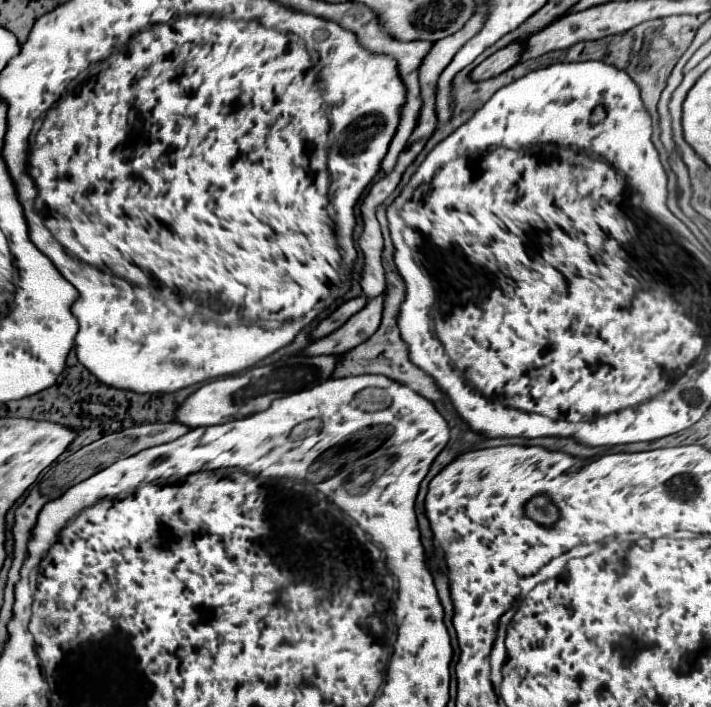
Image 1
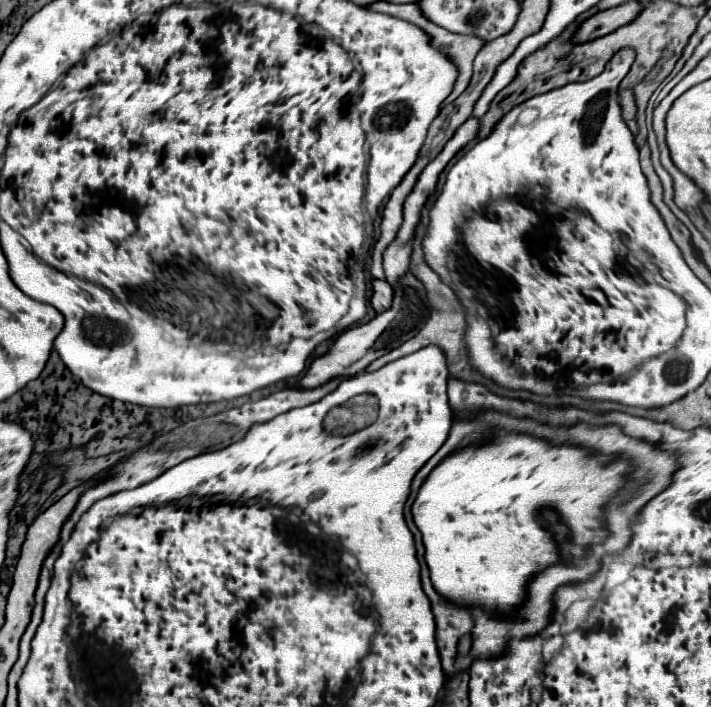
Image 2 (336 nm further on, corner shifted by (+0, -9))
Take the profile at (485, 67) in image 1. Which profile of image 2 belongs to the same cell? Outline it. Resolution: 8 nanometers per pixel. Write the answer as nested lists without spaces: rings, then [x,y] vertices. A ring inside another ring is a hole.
[[[626,3],[608,11],[600,11],[596,15],[592,15],[590,19],[586,19],[572,35],[572,43],[584,43],[590,39],[598,39],[602,35],[612,33],[614,29],[622,27],[624,23],[630,23],[642,7],[638,7],[638,3]]]

